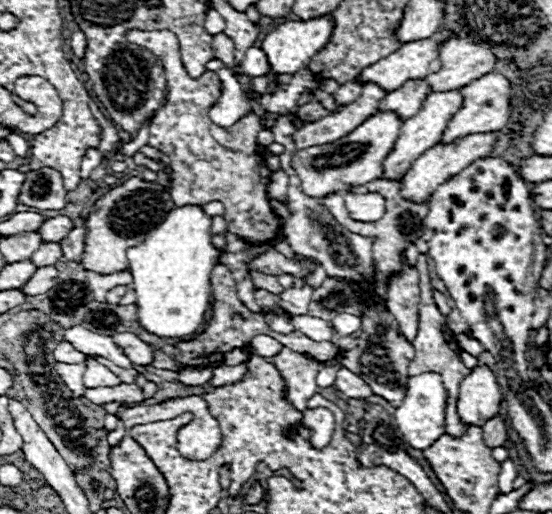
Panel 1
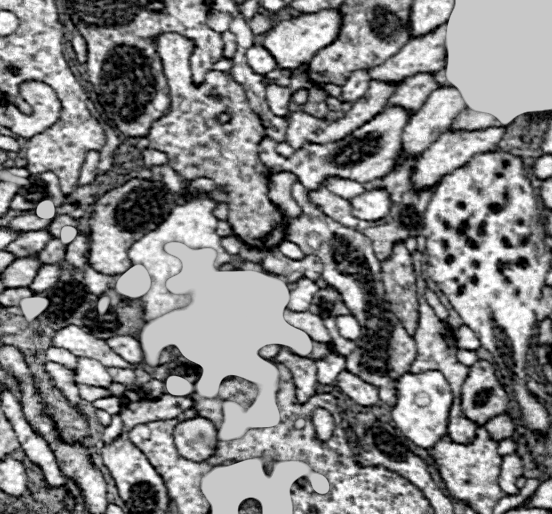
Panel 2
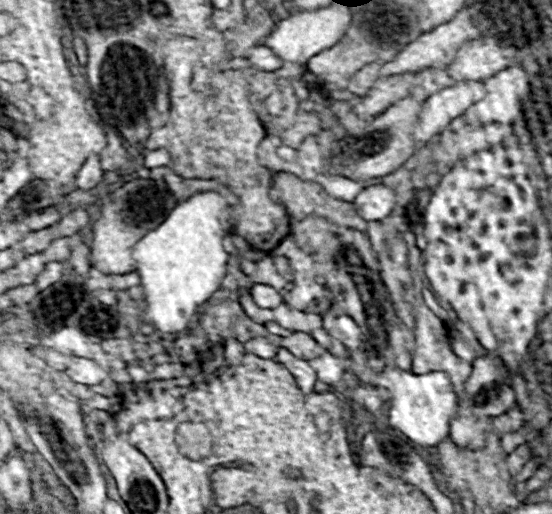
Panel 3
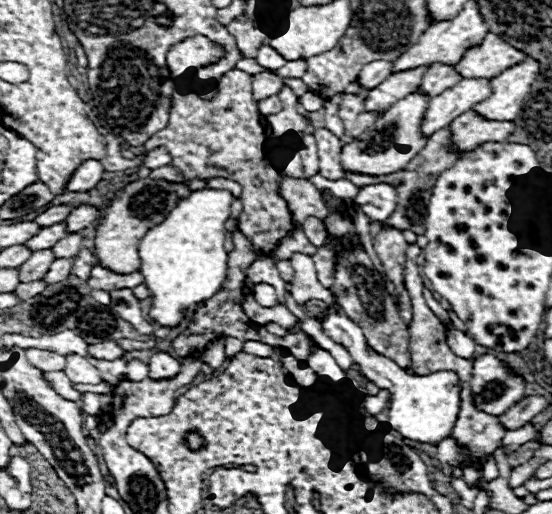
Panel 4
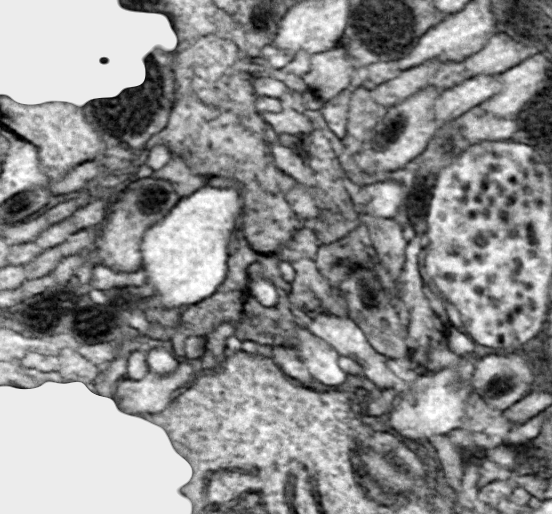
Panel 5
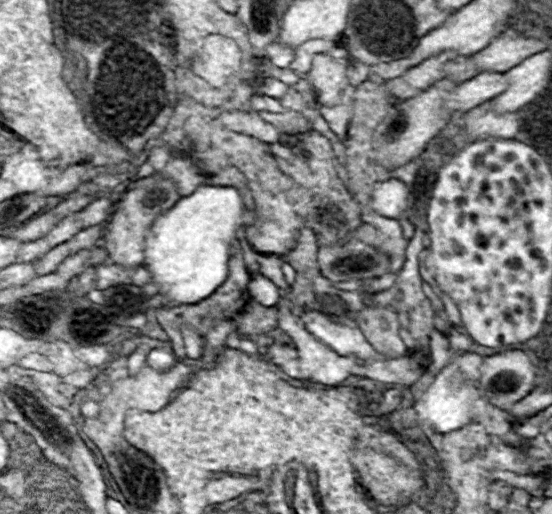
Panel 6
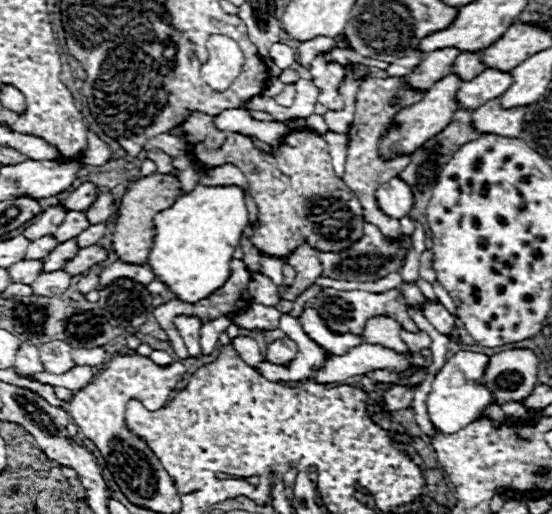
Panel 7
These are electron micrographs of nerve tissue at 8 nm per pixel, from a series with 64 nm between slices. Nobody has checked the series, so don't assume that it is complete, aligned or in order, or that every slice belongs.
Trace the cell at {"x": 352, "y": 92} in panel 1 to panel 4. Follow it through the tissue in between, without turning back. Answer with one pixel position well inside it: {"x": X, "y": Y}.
{"x": 374, "y": 74}

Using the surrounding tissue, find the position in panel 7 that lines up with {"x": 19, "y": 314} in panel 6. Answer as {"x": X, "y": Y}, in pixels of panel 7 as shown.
{"x": 19, "y": 314}

